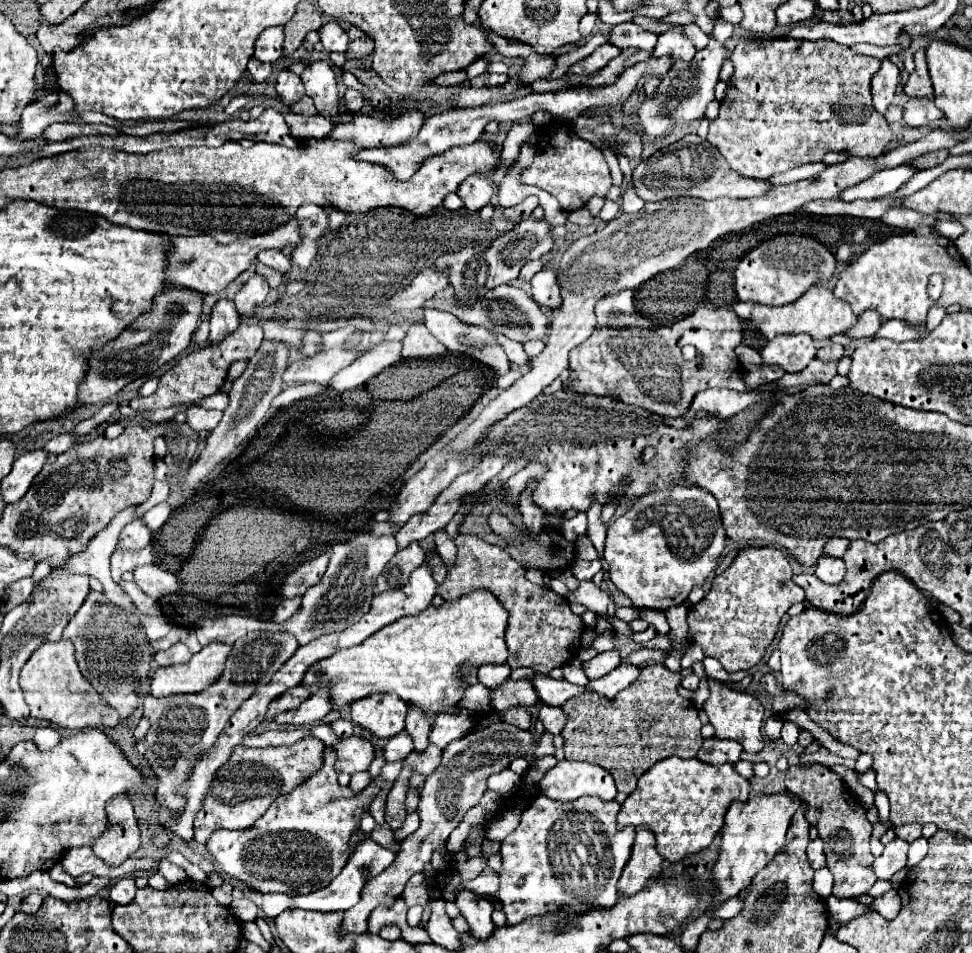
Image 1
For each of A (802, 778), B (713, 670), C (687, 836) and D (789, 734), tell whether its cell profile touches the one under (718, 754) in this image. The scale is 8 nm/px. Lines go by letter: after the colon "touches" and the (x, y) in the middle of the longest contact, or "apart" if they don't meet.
A: apart
B: apart
C: touches (712, 764)
D: apart

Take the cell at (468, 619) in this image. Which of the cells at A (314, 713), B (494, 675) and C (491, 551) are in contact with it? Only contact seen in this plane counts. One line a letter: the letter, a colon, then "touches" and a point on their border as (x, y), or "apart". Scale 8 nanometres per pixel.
A: touches (326, 695)
B: touches (487, 664)
C: touches (499, 604)

